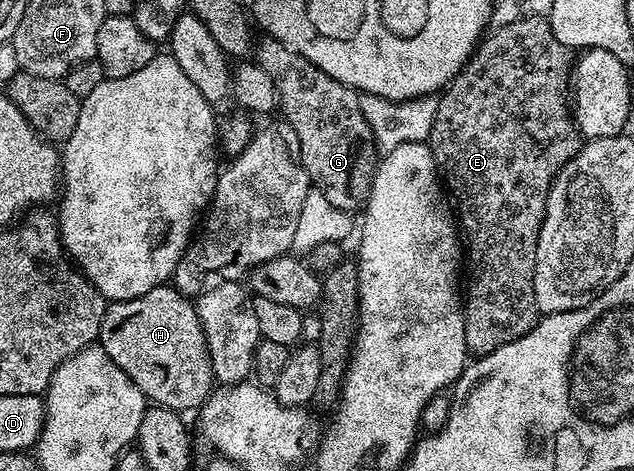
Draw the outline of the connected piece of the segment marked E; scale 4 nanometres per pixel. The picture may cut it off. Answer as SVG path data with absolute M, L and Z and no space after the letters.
M519 16L514 22L501 24L495 29L496 33L485 35L477 44L472 57L464 64L447 88L439 93L434 114L434 126L430 126L427 146L432 152L436 163L437 173L442 177L443 187L447 195L454 201L454 212L458 217L458 228L462 233L463 243L466 245L466 295L462 300L464 310L464 333L466 346L471 355L482 357L492 353L498 346L524 337L536 324L538 309L534 294L534 266L536 265L536 251L538 250L538 234L546 214L546 198L555 178L579 154L582 147L582 137L570 111L570 73L574 67L573 49L562 46L558 38L554 38L551 26L543 16Z

